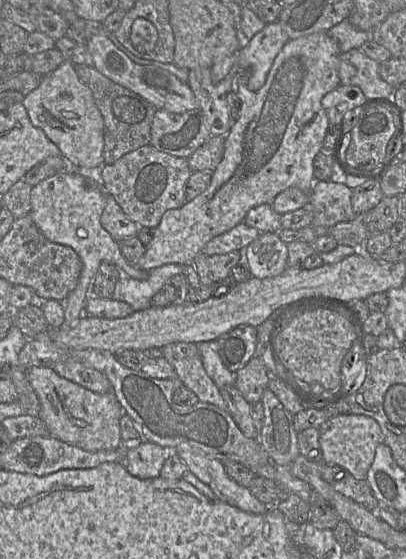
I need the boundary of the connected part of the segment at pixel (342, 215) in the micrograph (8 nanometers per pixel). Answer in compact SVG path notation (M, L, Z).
M315 181L308 207L313 214L312 226L327 231L340 222L353 220L357 215L351 204L352 191L345 184Z

